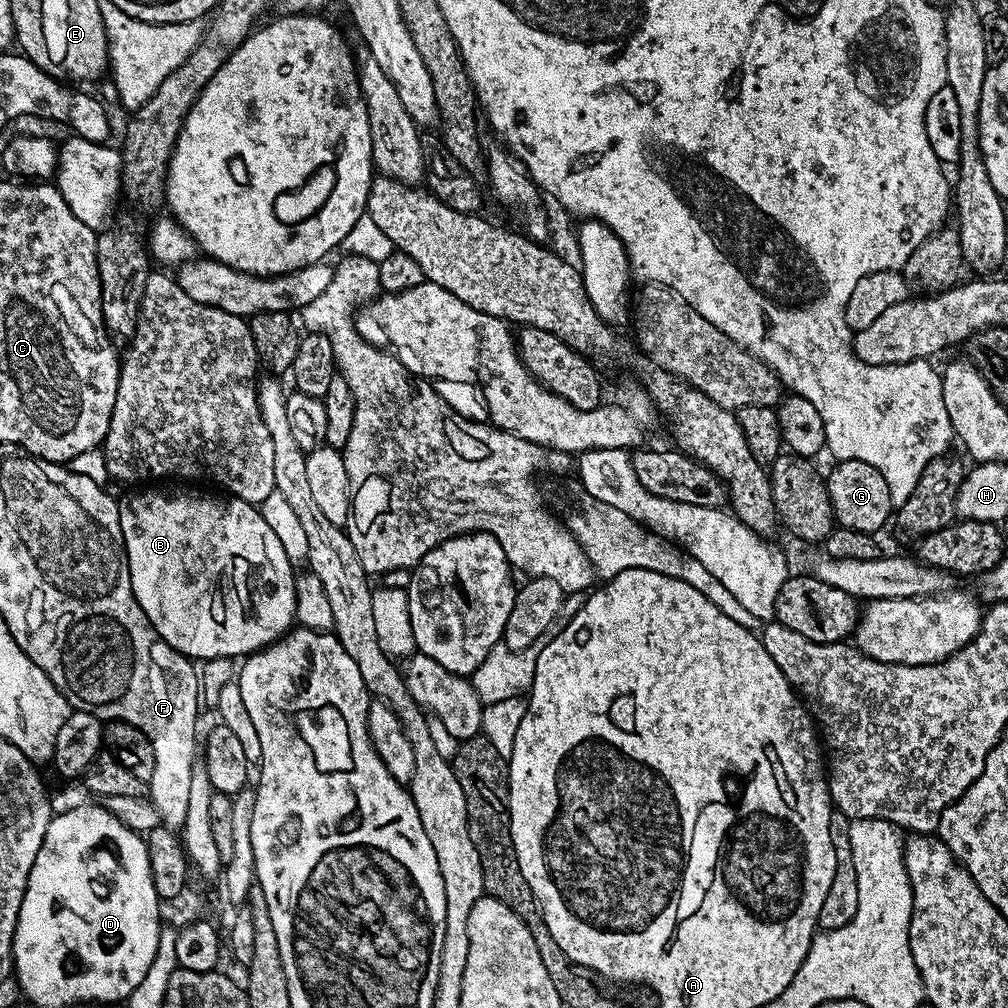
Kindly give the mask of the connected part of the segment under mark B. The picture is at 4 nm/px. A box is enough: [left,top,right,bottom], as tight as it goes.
[119,486,297,662]

